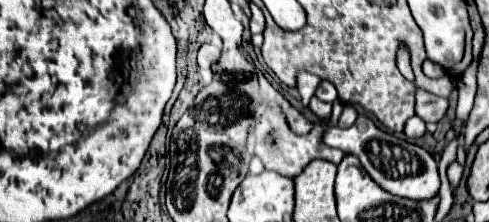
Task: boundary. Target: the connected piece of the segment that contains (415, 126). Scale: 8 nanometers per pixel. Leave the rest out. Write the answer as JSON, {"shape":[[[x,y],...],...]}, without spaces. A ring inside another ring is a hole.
{"shape":[[[411,116],[407,122],[405,122],[405,136],[411,138],[411,140],[417,140],[425,134],[425,122],[419,118],[419,116]]]}

